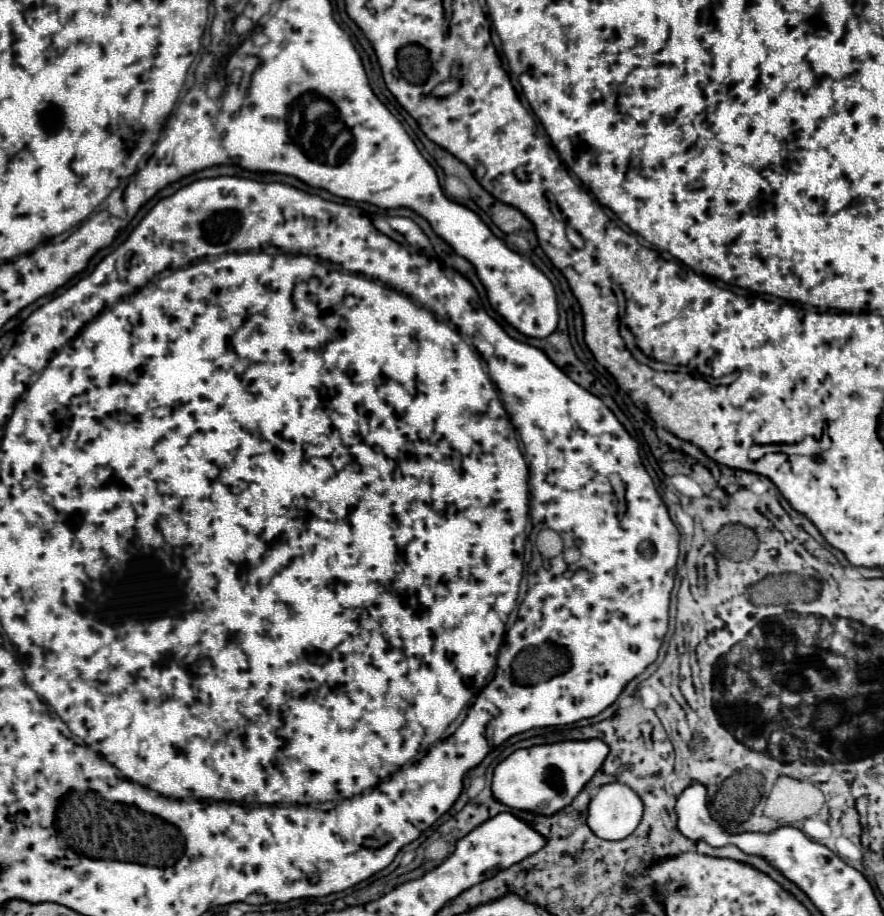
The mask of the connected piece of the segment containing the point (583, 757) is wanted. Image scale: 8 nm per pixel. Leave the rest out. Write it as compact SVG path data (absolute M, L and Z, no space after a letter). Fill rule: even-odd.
M601 739L593 741L563 741L551 745L537 745L531 749L519 749L495 767L493 773L493 799L535 815L555 815L579 795L579 791L591 781L595 771L603 765L609 747Z

